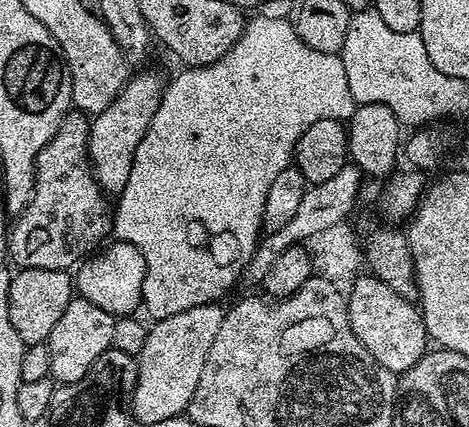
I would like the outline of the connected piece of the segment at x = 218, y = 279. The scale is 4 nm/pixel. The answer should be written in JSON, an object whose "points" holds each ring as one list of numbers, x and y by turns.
{"points":[[256,16,247,21,244,26,244,33,238,38,238,42,234,42,234,46,222,58,218,58,218,62,207,64,201,68,185,67,184,72,177,74,173,80,167,81,164,93,162,94,162,102,158,106,158,114,154,114,154,122,150,122,150,130,146,130,146,138,142,138,142,142,138,146,138,150,134,154,134,166,130,170,130,182,126,182,126,186,118,193,117,202,114,204,114,215,112,218,112,232,116,240,122,242,130,242,134,246,138,246,138,250,142,250,142,258,146,258,146,278,144,279,144,286,142,294,144,295,142,301,143,311,148,311,152,315,153,321,161,320,162,318,170,318,170,314,182,314,182,310,190,310,190,306,202,306,203,304,215,304,223,301,223,296,235,286,236,283,241,283,244,275,244,269,248,267,250,258,254,254,256,245,259,244,262,235,262,217,264,215,264,207,266,206,266,194,269,193,270,184,274,181,282,170,286,170,288,165,291,165,294,160,294,153,296,150,296,143,298,138,302,138,302,134,306,134,306,130,310,130,310,126,314,126,314,122,319,120,339,120,347,122,354,114,356,109,356,100,354,95,350,92,349,79,346,78,346,69,343,65,343,58,340,54,334,52,323,52,322,50,314,50,314,46,306,46,306,42,302,42,296,33,295,23,291,19,283,20,280,16]]}

